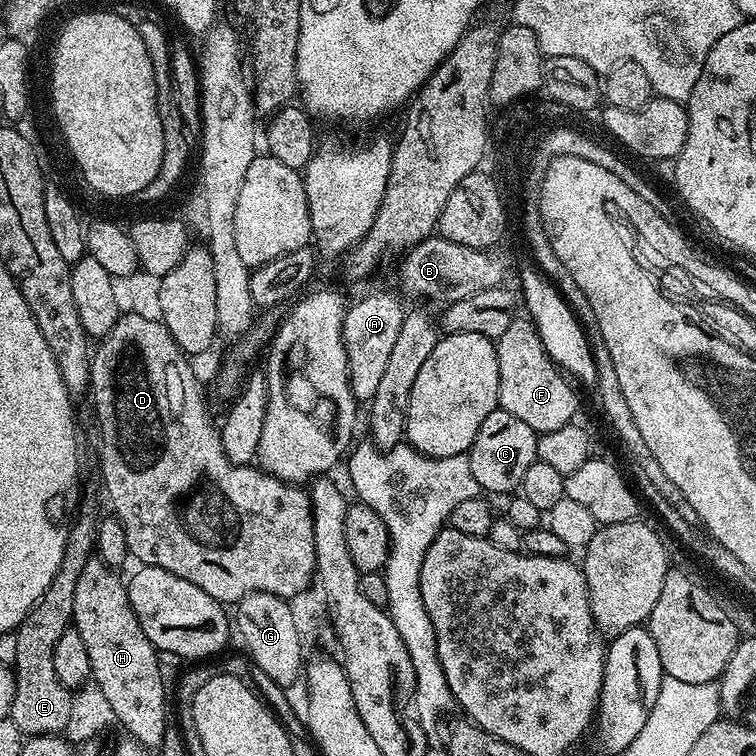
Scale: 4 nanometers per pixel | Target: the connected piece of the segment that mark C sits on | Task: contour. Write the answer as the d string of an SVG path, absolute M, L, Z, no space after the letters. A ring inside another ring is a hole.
M497 406L493 412L486 414L486 422L478 426L478 434L466 453L470 471L481 490L485 493L515 493L522 478L526 478L526 470L530 470L536 460L537 435L533 428L526 426L526 422L514 418L514 414L510 414L505 408Z

